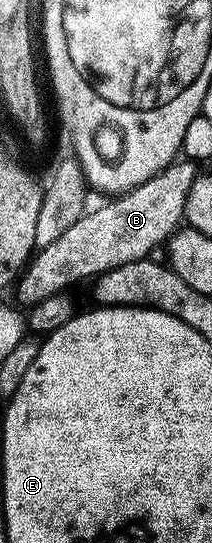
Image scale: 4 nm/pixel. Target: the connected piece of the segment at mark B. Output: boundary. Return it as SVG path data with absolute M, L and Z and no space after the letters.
M174 161L143 185L132 187L112 201L105 201L94 211L86 210L62 236L36 252L16 284L18 301L32 305L52 295L68 292L73 289L69 287L84 279L92 280L131 261L150 258L153 250L173 230L177 231L182 226L187 193L195 174L193 167L189 161Z

